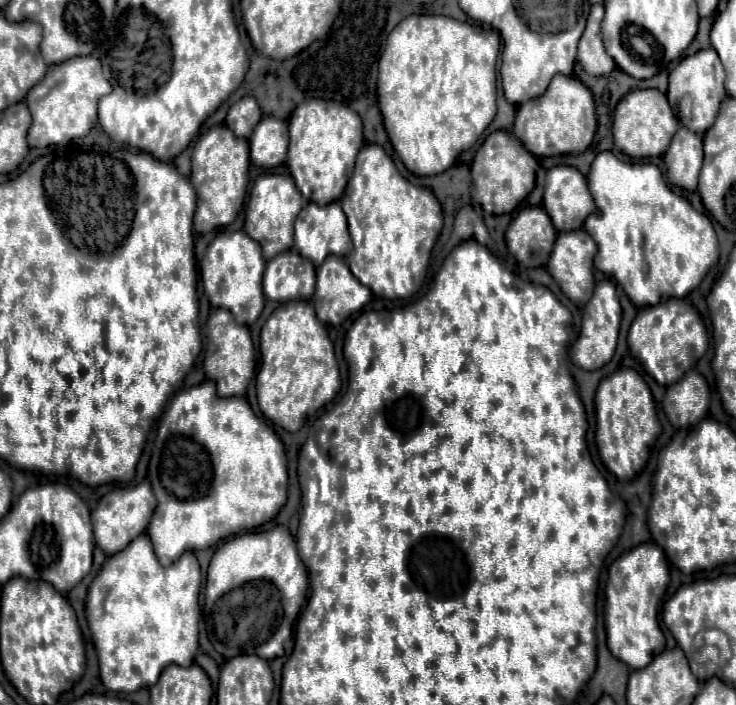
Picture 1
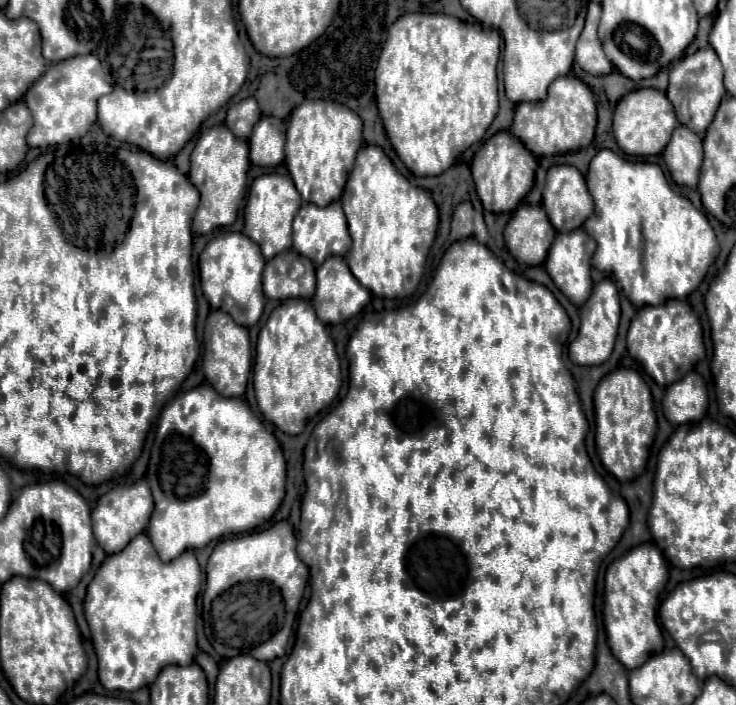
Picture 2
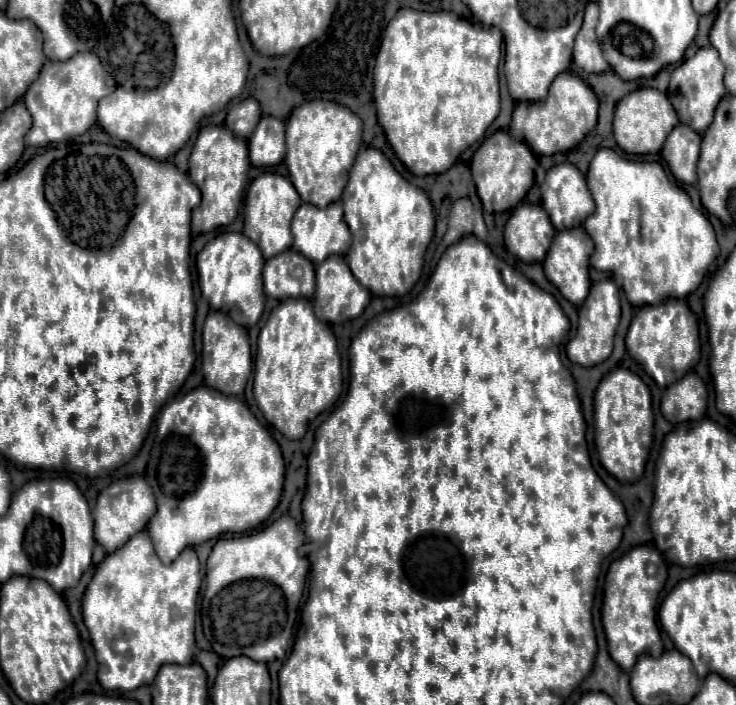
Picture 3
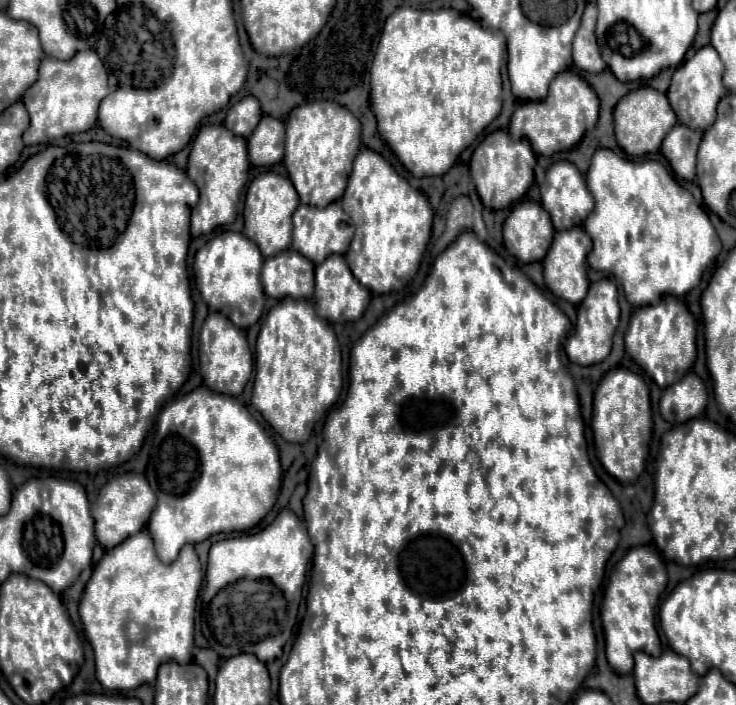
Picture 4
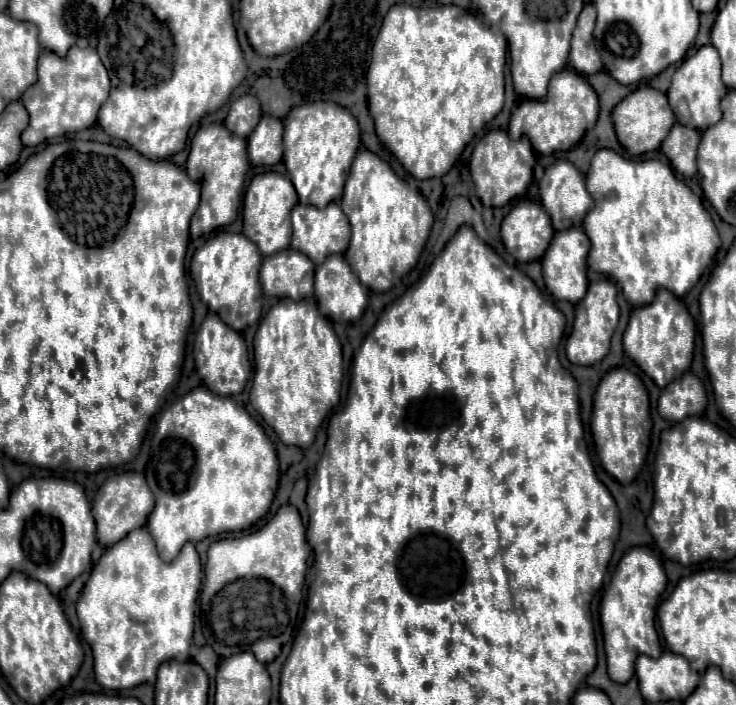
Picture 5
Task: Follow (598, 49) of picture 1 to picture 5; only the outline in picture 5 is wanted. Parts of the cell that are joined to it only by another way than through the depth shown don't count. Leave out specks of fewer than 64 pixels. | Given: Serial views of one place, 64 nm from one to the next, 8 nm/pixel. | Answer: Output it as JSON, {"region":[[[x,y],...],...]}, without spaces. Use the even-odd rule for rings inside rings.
{"region":[[[586,4],[582,14],[578,16],[576,28],[572,32],[572,48],[570,48],[570,66],[584,74],[596,74],[602,70],[600,56],[592,44],[592,30],[596,22],[596,10],[592,4]]]}

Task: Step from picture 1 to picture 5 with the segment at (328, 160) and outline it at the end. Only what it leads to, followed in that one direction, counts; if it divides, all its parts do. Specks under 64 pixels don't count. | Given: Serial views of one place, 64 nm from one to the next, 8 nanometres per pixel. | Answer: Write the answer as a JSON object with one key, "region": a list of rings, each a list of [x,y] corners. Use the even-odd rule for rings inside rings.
{"region":[[[302,104],[290,110],[284,118],[284,164],[298,192],[300,204],[324,208],[342,196],[346,174],[360,146],[360,132],[354,116],[332,104]]]}

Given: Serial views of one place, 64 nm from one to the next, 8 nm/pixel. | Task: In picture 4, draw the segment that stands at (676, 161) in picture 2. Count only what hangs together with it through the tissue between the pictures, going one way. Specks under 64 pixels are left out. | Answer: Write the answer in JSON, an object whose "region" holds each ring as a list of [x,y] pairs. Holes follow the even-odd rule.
{"region":[[[676,124],[676,128],[672,128],[664,138],[662,154],[678,178],[696,178],[696,150],[700,140],[702,132],[696,132],[684,124]]]}

